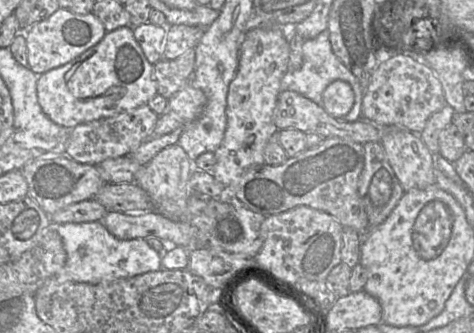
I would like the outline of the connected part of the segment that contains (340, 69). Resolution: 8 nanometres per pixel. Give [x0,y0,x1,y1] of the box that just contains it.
[283,29,365,122]

